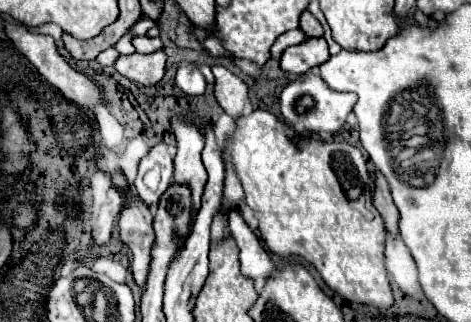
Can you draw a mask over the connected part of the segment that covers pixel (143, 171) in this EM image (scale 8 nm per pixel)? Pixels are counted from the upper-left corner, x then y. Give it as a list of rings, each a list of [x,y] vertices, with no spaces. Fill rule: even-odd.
[[[162,142],[156,144],[140,162],[134,186],[138,188],[140,200],[152,208],[160,202],[160,196],[172,184],[172,156],[170,148]]]

